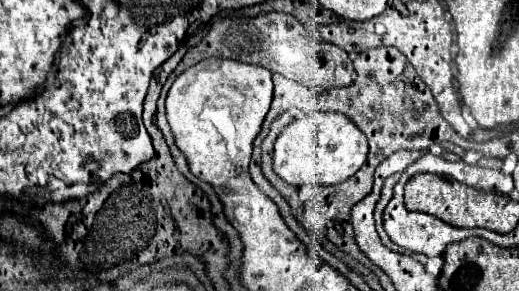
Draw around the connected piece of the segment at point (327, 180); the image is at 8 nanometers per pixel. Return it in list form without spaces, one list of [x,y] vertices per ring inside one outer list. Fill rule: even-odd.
[[[316,111],[302,119],[294,119],[282,129],[274,143],[272,165],[286,183],[296,187],[304,183],[334,185],[352,177],[366,163],[366,155],[368,139],[352,119],[336,111]]]

